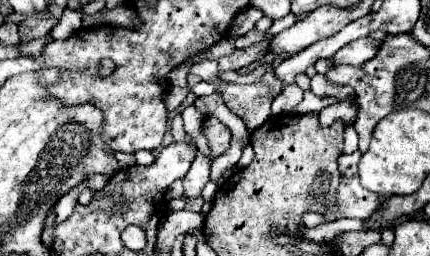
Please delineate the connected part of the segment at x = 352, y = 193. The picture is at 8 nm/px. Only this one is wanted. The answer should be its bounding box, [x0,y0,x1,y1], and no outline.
[326,150,382,220]

